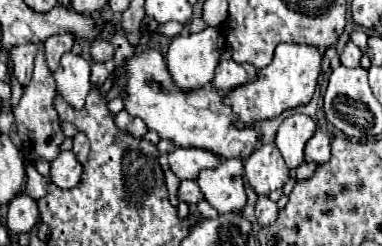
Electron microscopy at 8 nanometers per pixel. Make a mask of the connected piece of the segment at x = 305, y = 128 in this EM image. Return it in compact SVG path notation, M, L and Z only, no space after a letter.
M294 114L284 118L276 134L276 146L290 170L296 170L304 164L304 148L314 136L316 124L306 114Z

